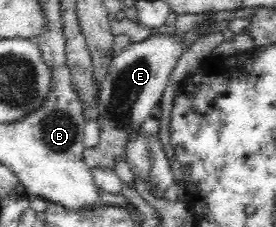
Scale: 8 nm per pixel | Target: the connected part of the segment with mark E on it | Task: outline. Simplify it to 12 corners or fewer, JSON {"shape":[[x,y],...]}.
{"shape":[[183,34],[131,42],[100,84],[90,168],[127,162]]}

